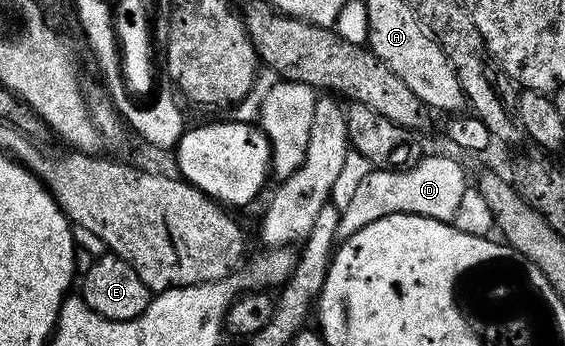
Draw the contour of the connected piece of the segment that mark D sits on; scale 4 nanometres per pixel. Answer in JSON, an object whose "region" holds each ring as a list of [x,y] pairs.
{"region":[[[431,155],[428,159],[423,159],[414,165],[402,169],[371,169],[368,175],[355,187],[355,192],[351,195],[351,200],[347,203],[347,208],[342,208],[339,217],[339,235],[346,237],[357,229],[369,225],[369,221],[377,221],[386,215],[393,213],[405,213],[406,215],[420,215],[421,217],[433,217],[444,221],[454,220],[457,213],[457,205],[461,205],[461,196],[465,194],[469,186],[467,175],[463,172],[463,167],[455,159],[450,159],[447,155]]]}

